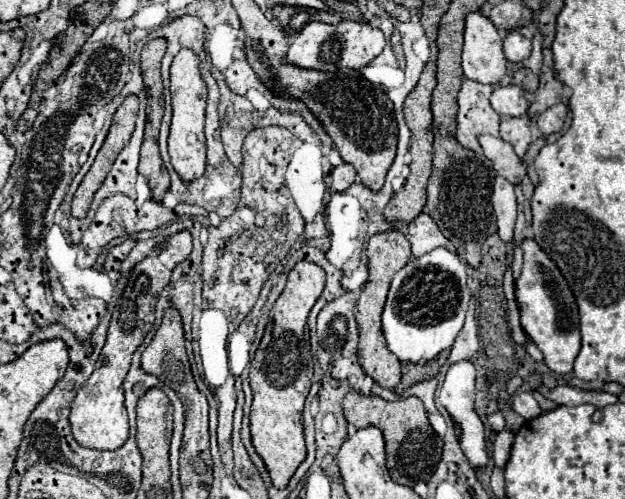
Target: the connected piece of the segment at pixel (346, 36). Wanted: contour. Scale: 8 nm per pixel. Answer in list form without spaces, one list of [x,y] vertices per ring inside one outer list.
[[[312,21],[302,27],[298,37],[292,41],[288,51],[288,61],[304,67],[304,69],[320,69],[320,71],[336,71],[338,67],[360,69],[370,63],[374,57],[382,53],[386,39],[380,29],[372,27],[366,21],[340,21],[338,25]]]

